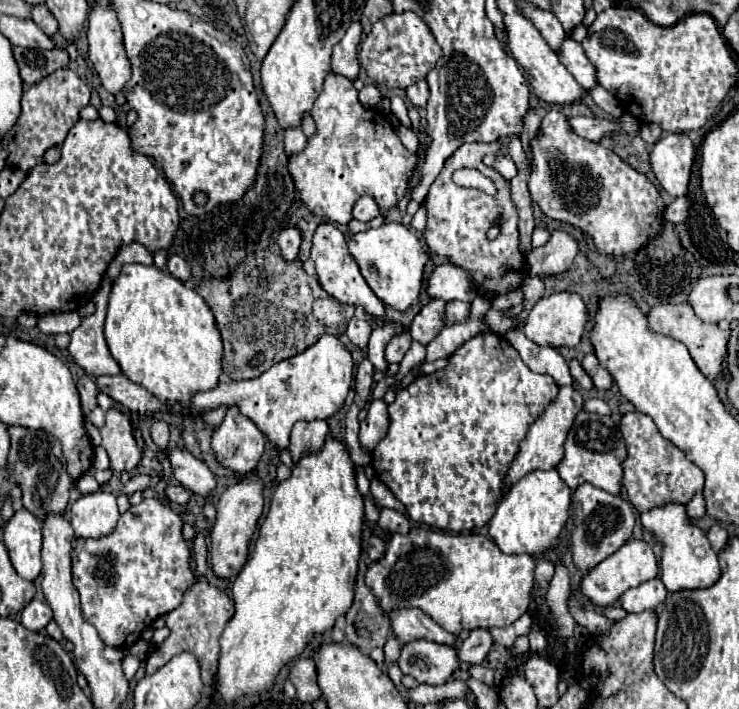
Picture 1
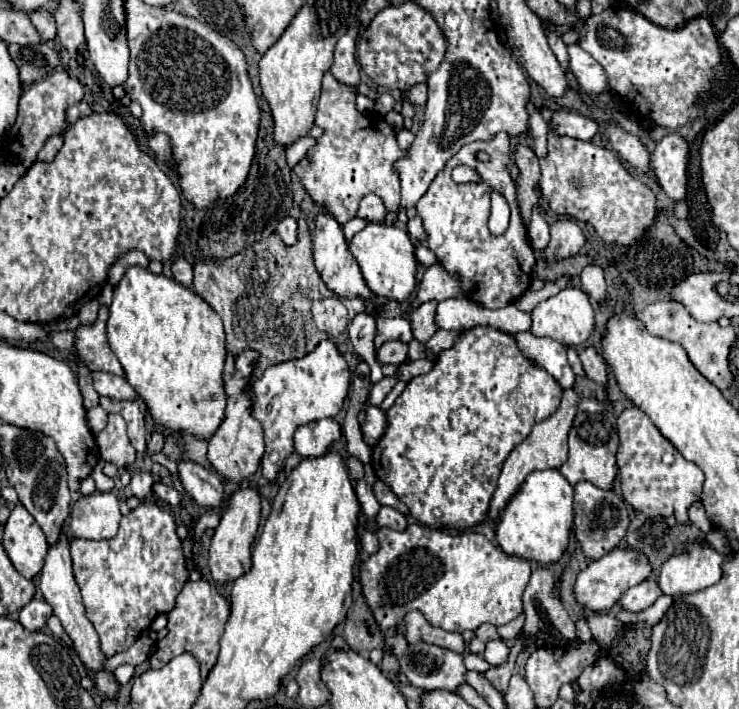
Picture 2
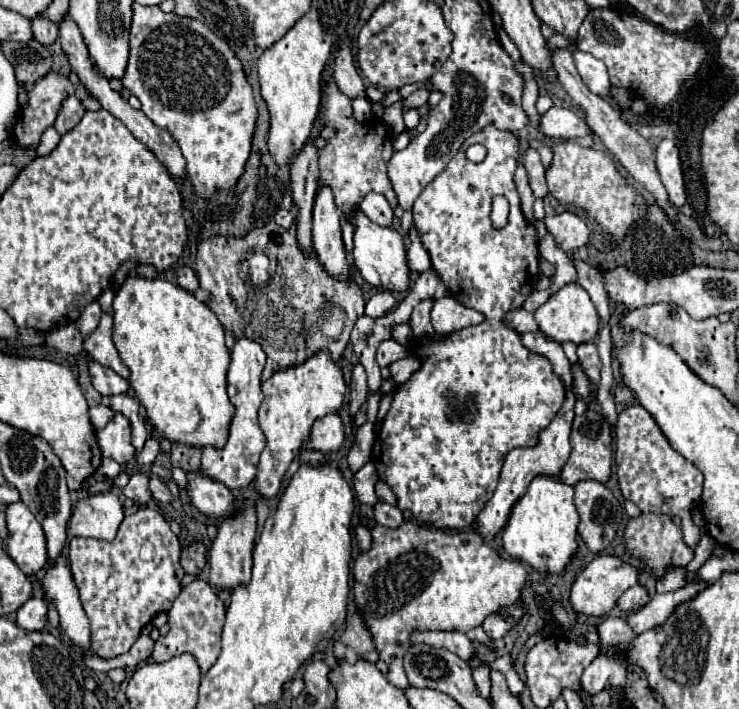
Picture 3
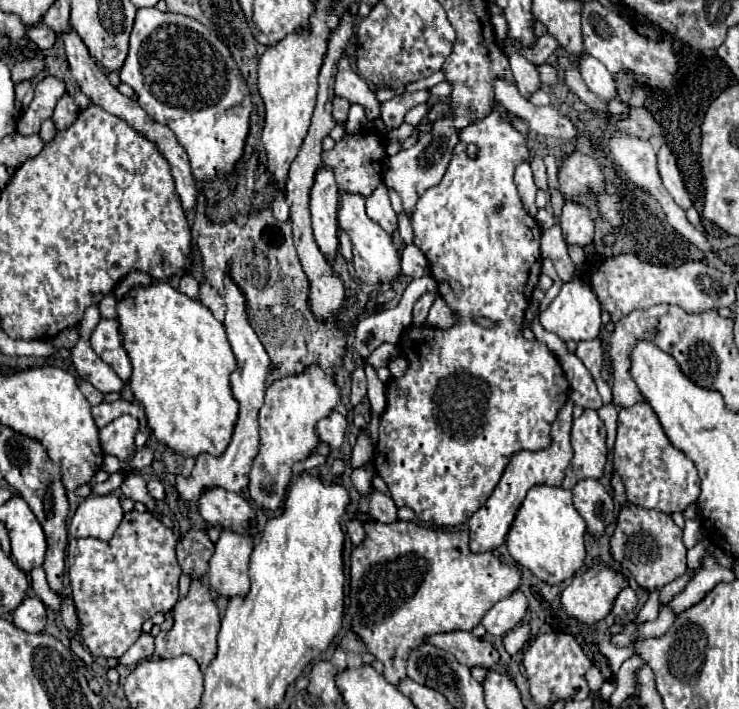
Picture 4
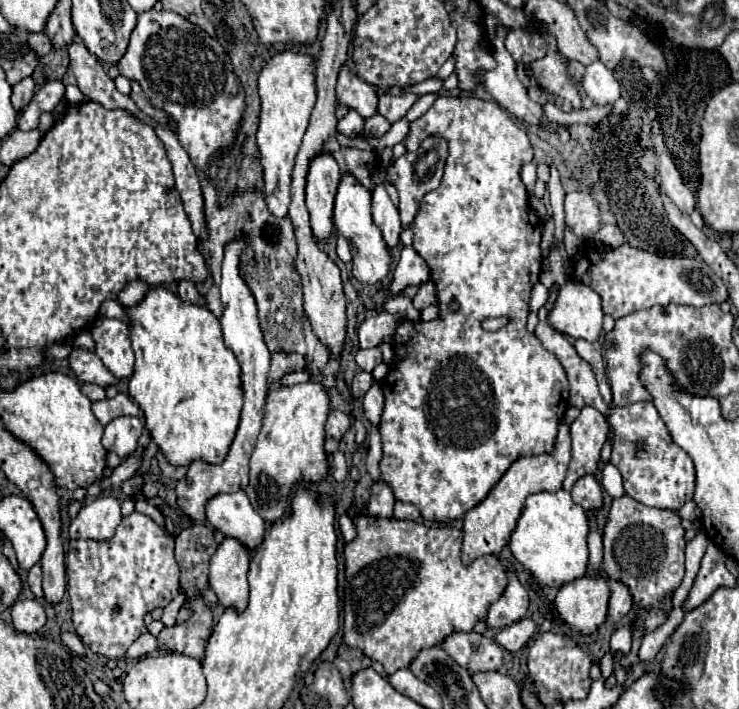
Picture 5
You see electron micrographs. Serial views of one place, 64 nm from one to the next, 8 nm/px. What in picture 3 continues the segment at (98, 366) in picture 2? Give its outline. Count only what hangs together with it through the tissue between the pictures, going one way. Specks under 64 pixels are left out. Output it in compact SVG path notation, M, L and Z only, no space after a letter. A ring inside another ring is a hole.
M102 314L98 328L84 340L84 350L88 352L90 358L112 368L116 374L130 376L130 372L128 372L126 364L122 362L122 358L114 346L114 340L112 340L112 316L110 314Z

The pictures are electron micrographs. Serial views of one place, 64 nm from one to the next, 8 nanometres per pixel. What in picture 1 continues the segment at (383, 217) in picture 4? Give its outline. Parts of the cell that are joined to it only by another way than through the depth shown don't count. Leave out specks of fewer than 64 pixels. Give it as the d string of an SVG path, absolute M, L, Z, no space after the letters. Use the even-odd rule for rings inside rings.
M362 196L358 202L356 202L356 208L354 208L354 218L356 220L362 220L362 222L370 222L374 218L380 216L380 206L376 204L376 200L372 196Z

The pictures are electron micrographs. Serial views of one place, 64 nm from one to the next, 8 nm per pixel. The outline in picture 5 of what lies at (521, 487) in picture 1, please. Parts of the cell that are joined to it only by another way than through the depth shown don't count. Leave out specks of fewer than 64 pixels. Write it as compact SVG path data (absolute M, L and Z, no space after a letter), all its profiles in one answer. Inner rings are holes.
M538 492L528 496L518 526L510 538L512 556L532 572L532 576L552 588L582 578L588 572L588 518L586 510L570 498L570 492Z

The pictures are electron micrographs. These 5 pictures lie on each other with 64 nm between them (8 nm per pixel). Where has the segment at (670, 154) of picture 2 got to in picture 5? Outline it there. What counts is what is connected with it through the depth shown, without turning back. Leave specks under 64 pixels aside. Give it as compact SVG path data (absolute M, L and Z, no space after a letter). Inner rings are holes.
M668 152L658 154L656 156L656 164L658 164L658 176L660 176L660 186L666 192L666 196L680 208L680 212L684 214L692 214L696 200L692 190L684 184L678 168L672 162L672 156Z

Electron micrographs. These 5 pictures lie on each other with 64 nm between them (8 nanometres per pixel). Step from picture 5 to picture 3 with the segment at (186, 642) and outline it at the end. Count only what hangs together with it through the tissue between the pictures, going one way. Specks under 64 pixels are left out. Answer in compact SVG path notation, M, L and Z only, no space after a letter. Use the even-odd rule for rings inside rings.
M194 580L180 592L172 610L168 612L170 632L156 640L152 660L166 662L178 654L188 652L196 658L200 670L208 672L208 668L212 668L212 664L218 660L218 654L220 654L220 634L222 634L224 618L226 618L226 608L214 594L212 586L204 580Z

